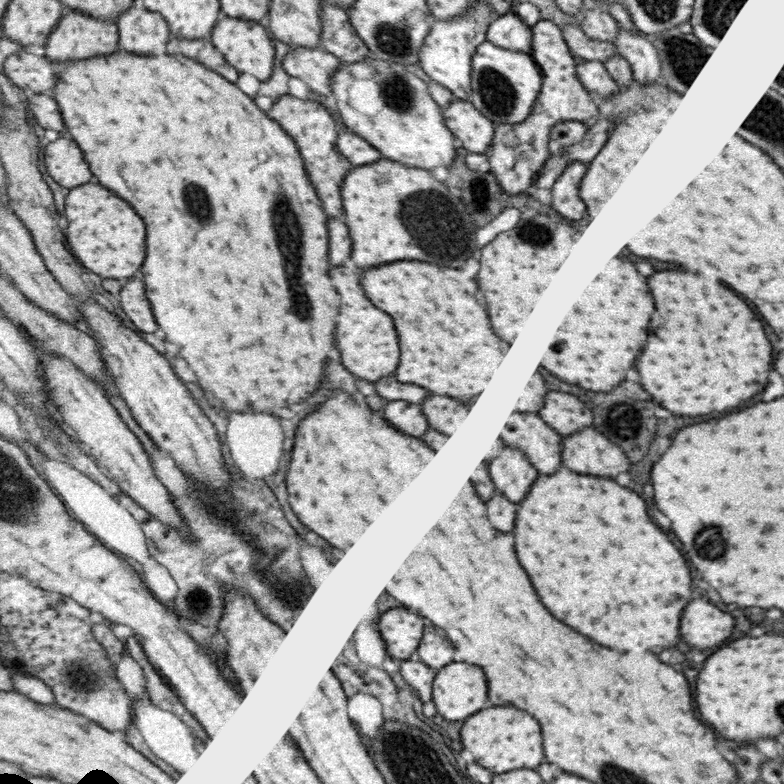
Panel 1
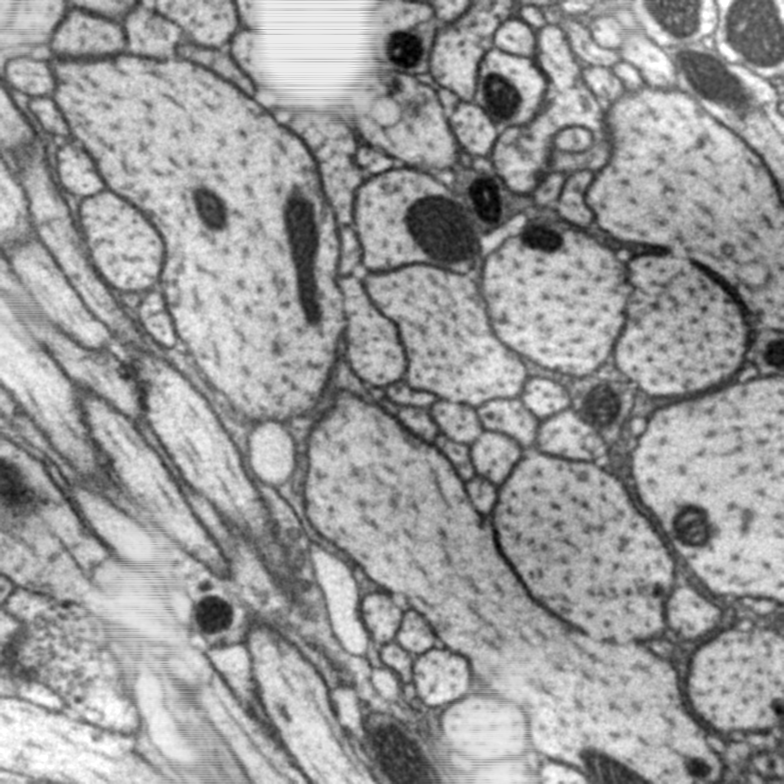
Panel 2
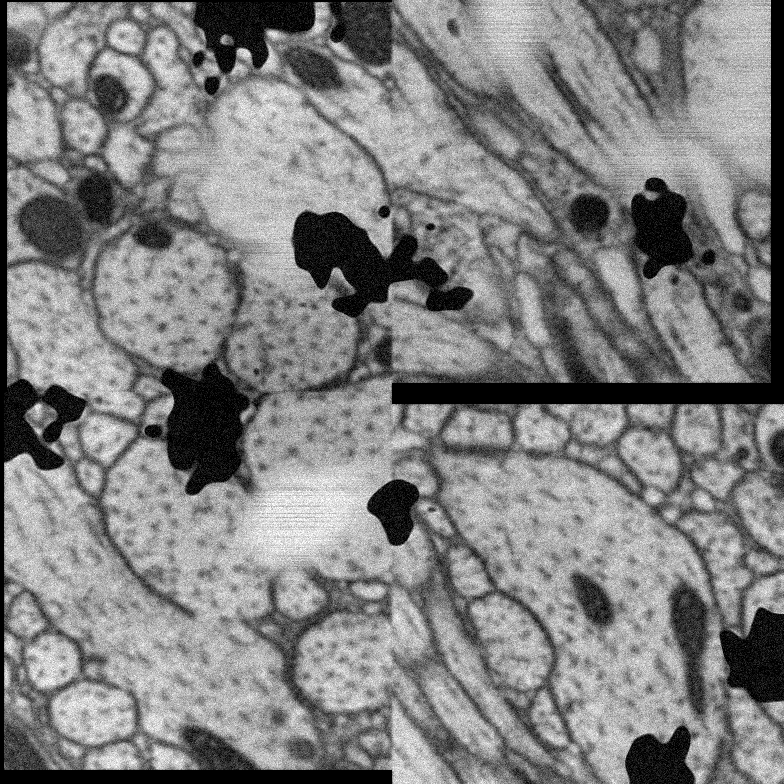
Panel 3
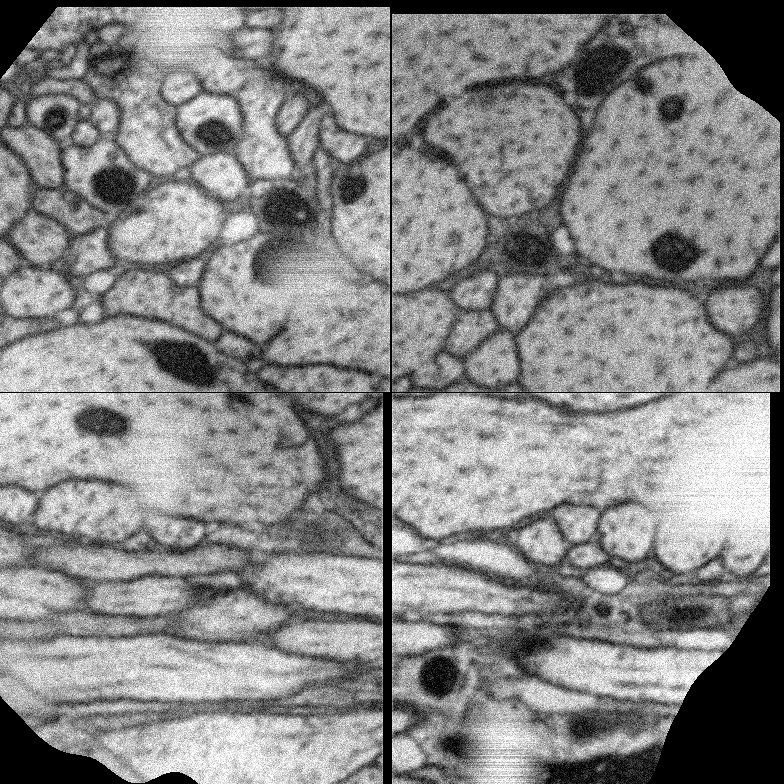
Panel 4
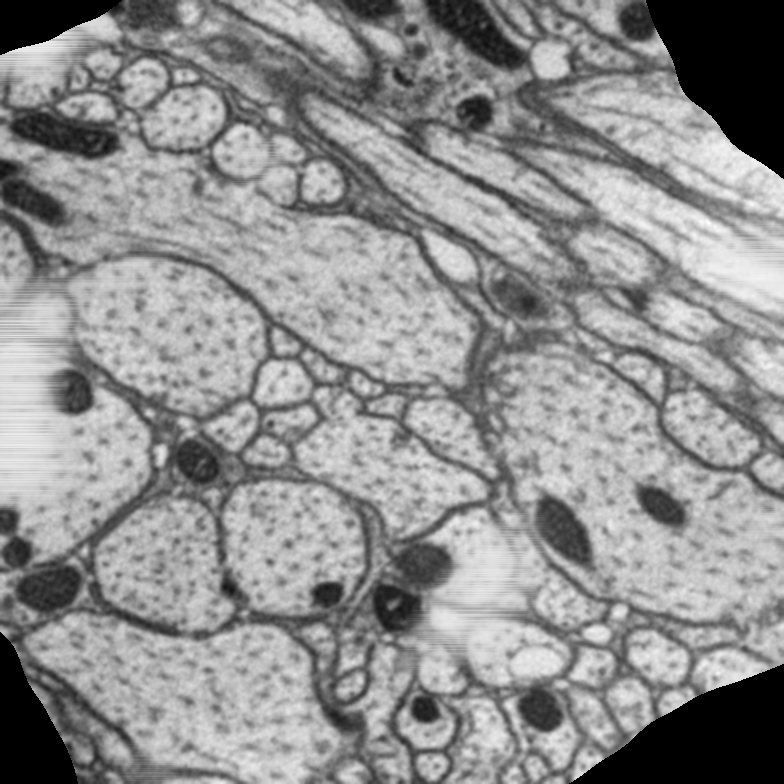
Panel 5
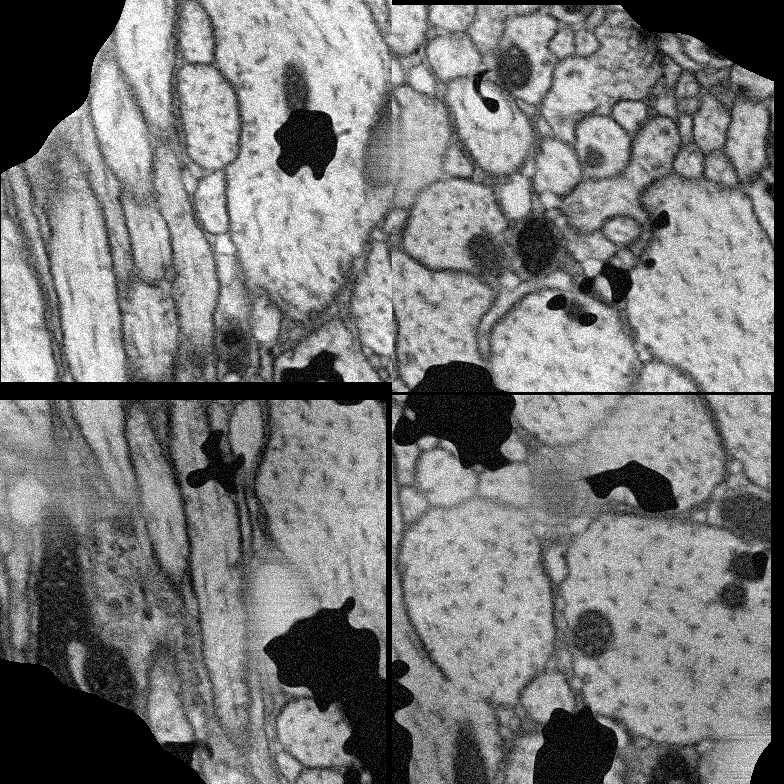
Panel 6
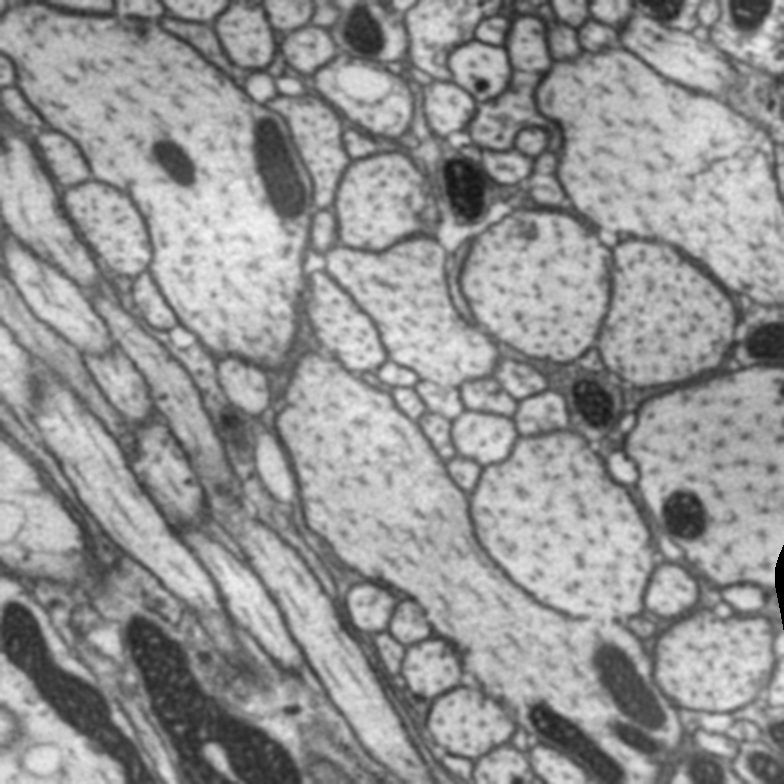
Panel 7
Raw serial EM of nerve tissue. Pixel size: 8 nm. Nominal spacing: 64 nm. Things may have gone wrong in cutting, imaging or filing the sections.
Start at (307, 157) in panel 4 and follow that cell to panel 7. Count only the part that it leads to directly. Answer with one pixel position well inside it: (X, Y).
(508, 168)

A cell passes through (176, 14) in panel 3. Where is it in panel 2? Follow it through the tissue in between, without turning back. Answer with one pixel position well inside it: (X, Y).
(581, 37)

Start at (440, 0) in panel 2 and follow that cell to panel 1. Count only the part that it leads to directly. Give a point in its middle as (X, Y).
(447, 2)

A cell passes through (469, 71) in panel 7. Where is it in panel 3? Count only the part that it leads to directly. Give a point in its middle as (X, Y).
(120, 86)

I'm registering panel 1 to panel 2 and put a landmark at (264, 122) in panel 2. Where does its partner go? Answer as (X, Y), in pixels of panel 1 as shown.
(242, 105)

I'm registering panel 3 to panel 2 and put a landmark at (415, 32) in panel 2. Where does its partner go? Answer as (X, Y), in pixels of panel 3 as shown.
(29, 33)

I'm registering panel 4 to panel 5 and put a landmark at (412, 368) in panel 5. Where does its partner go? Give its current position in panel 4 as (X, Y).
(376, 424)

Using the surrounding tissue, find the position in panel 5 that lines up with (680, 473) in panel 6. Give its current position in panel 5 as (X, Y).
(133, 565)

